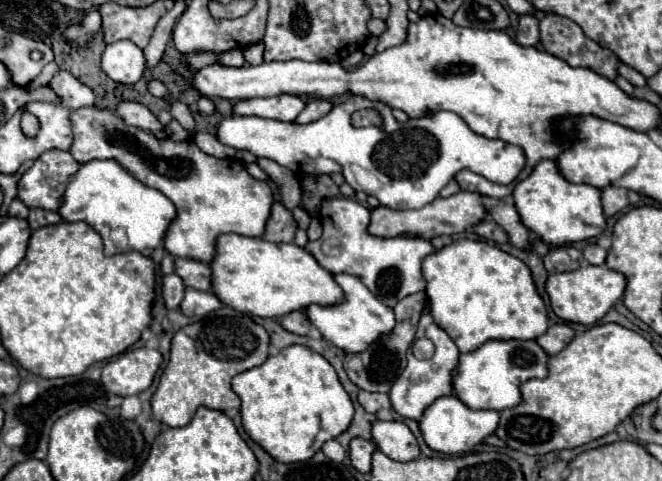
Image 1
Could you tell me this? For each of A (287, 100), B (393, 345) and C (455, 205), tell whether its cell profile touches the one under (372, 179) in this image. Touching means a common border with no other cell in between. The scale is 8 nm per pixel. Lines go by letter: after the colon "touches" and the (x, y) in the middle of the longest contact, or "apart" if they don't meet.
A: touches (263, 117)
B: apart
C: touches (411, 208)

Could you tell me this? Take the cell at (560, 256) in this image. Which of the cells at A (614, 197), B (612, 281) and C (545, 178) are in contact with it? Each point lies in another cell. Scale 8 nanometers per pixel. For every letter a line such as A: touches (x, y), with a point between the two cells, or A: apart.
A: apart
B: touches (567, 271)
C: touches (564, 244)

